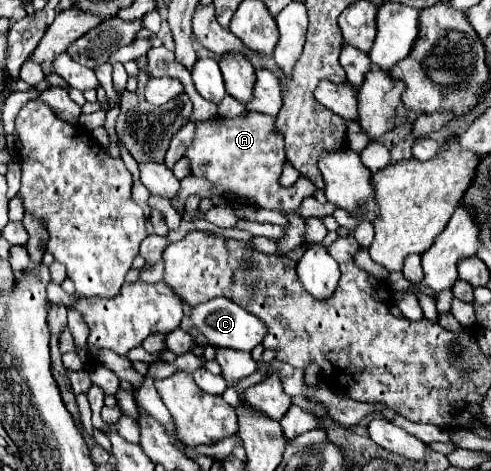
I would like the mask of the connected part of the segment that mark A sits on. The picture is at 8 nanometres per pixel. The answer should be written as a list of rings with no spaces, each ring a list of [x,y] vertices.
[[[248,112],[248,114],[232,118],[232,120],[230,118],[206,120],[204,124],[196,124],[194,140],[188,146],[184,156],[190,160],[190,168],[192,168],[194,176],[202,176],[202,178],[206,178],[212,184],[222,186],[228,192],[228,196],[236,196],[236,200],[240,200],[240,202],[246,200],[246,204],[254,206],[254,208],[268,208],[268,210],[280,212],[288,220],[288,226],[284,226],[284,236],[276,240],[276,244],[278,244],[276,256],[286,256],[288,252],[292,252],[292,250],[296,250],[298,246],[304,244],[306,220],[300,216],[298,208],[300,208],[300,202],[306,196],[312,196],[316,192],[316,186],[312,182],[304,180],[304,178],[298,180],[290,188],[284,188],[284,186],[278,184],[278,178],[282,174],[282,166],[284,166],[284,156],[286,154],[284,154],[284,136],[274,130],[274,120],[276,118],[266,116],[266,114],[258,114],[258,112]]]

